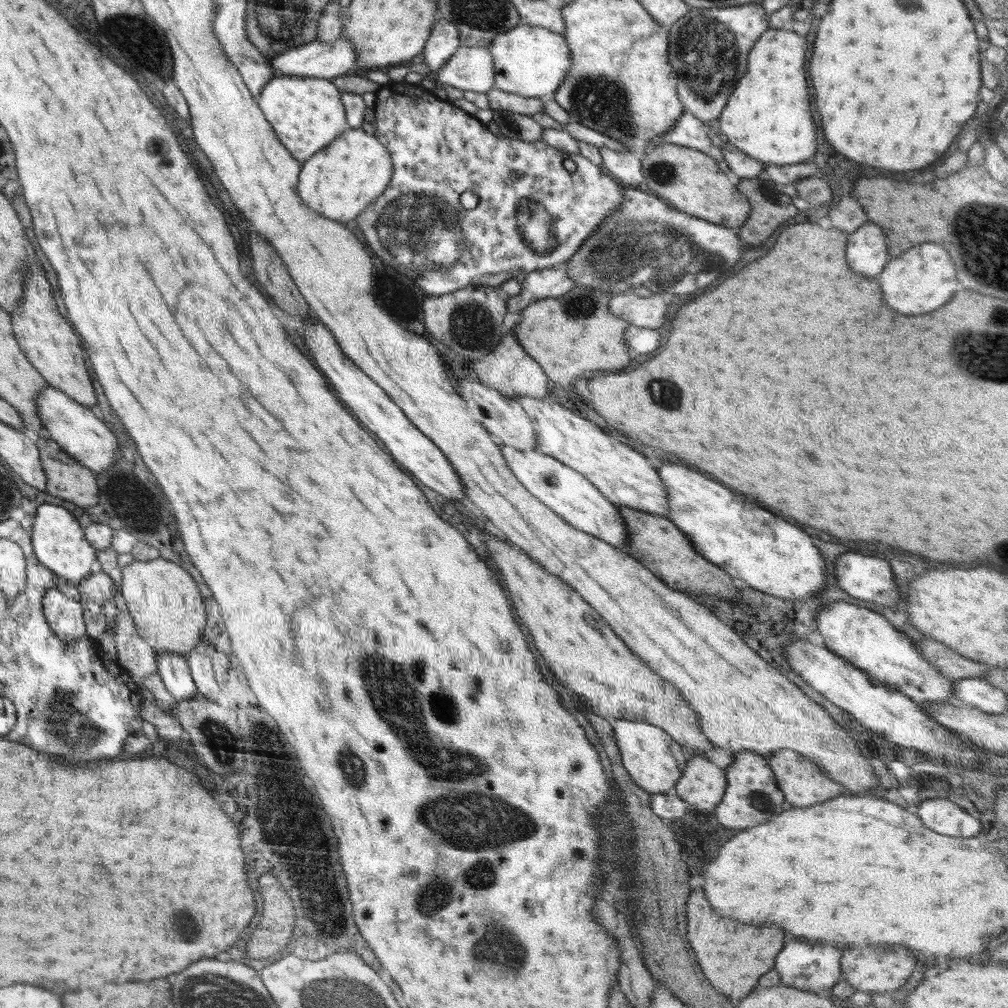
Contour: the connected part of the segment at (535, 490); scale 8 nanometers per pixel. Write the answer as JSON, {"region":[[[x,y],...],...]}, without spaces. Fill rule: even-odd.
{"region":[[[504,444],[499,447],[514,476],[540,502],[561,516],[570,526],[604,540],[616,549],[626,549],[629,534],[618,506],[612,504],[584,475],[538,450],[520,450]]]}

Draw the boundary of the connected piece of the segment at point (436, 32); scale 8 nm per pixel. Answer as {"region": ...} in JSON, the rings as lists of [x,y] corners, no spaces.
{"region":[[[440,16],[434,24],[422,54],[424,54],[424,64],[428,65],[430,76],[435,77],[436,72],[448,62],[448,57],[461,45],[461,42],[459,30],[455,24]]]}

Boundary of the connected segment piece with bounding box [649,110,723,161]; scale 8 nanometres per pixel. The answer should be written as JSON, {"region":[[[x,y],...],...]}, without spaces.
{"region":[[[685,110],[674,128],[664,135],[654,137],[649,142],[649,148],[653,149],[661,143],[676,143],[678,146],[695,148],[719,161],[723,159],[723,154],[720,147],[710,141],[708,135],[712,134],[722,136],[719,122],[704,125],[703,120]]]}

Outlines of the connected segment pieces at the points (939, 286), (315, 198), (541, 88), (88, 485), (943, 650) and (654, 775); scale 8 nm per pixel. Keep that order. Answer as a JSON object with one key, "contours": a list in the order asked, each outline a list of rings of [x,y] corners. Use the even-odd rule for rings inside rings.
{"contours":[[[[920,244],[910,252],[894,258],[890,264],[886,264],[884,272],[878,276],[878,282],[884,302],[902,314],[928,314],[938,310],[958,290],[962,290],[948,252],[938,244]]],[[[361,128],[349,129],[324,150],[301,163],[297,191],[308,208],[330,220],[354,220],[376,196],[380,196],[393,175],[387,148]]],[[[516,25],[496,36],[489,45],[489,51],[496,69],[494,89],[524,98],[554,96],[572,65],[570,47],[563,35],[541,26]]],[[[46,433],[34,437],[41,463],[48,476],[46,492],[74,504],[88,508],[98,504],[96,476],[75,457],[64,452]]],[[[925,636],[921,641],[914,641],[914,644],[930,664],[936,665],[939,671],[951,680],[982,678],[989,670],[989,665],[960,656],[955,650],[932,637]]],[[[613,720],[613,729],[624,768],[634,784],[650,794],[666,794],[678,782],[689,755],[661,728],[642,720]]]]}

